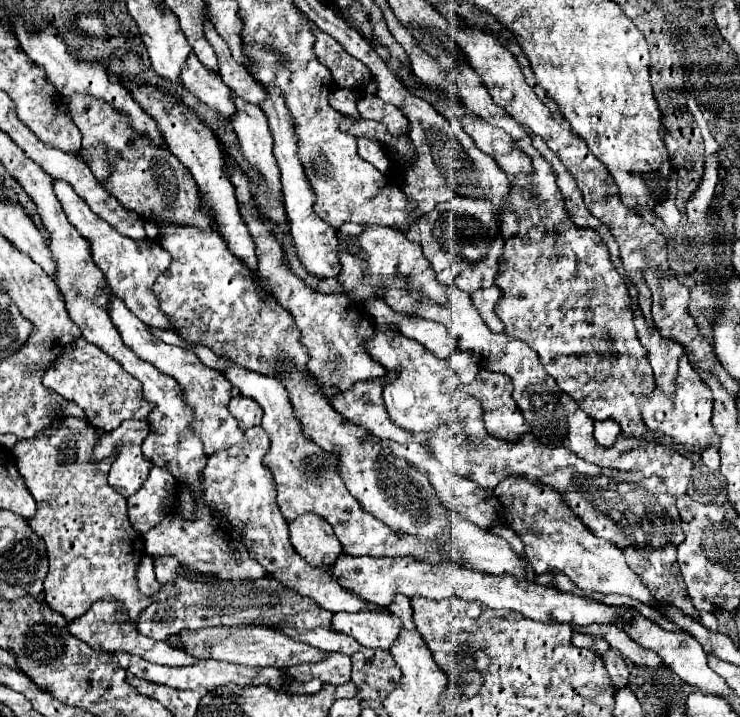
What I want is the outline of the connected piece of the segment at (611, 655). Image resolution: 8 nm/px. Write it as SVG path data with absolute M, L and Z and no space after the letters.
M609 649L607 653L601 655L603 663L605 663L605 669L609 673L609 679L611 679L611 685L615 689L623 689L627 687L627 677L629 677L629 671L627 671L627 665L623 661L623 657L615 651L615 649Z

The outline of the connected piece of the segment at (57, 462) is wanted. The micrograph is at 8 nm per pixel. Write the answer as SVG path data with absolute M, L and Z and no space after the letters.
M65 417L61 423L53 423L45 435L37 435L37 439L23 439L17 441L11 449L15 463L25 477L25 485L31 491L31 495L37 501L37 513L33 519L29 519L31 529L45 541L47 545L47 557L49 557L49 573L45 577L45 601L47 605L61 613L67 621L81 617L95 601L103 599L105 595L111 595L113 599L121 601L127 607L127 613L133 623L137 623L139 613L153 601L169 599L177 593L173 585L163 585L161 591L155 597L147 597L137 589L135 569L145 553L143 537L139 531L135 531L127 519L127 501L121 497L113 487L107 483L109 467L113 459L103 459L99 463L91 463L93 447L97 445L99 433L93 429L87 419L77 417Z

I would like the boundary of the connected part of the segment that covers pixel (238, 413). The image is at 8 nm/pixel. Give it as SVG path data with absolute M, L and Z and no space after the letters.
M243 395L231 399L229 411L233 413L233 417L237 417L239 427L243 431L261 423L261 407L257 407L257 403L253 403L253 399L245 399Z

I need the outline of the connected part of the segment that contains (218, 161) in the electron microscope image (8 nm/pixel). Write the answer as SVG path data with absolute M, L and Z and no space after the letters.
M121 79L121 83L129 89L133 99L149 111L157 119L157 125L161 127L161 135L165 135L165 143L169 143L169 151L191 171L191 175L197 181L197 187L205 199L211 199L213 213L217 215L217 229L221 237L227 241L229 249L233 255L237 255L255 275L257 275L257 255L255 255L255 243L253 237L249 235L249 229L243 223L243 217L239 213L239 205L235 199L235 189L229 183L225 175L225 163L223 163L223 151L219 147L217 137L205 123L199 121L197 113L189 109L185 103L181 103L175 95L157 89L153 85L143 85L143 83L133 83L129 79Z

